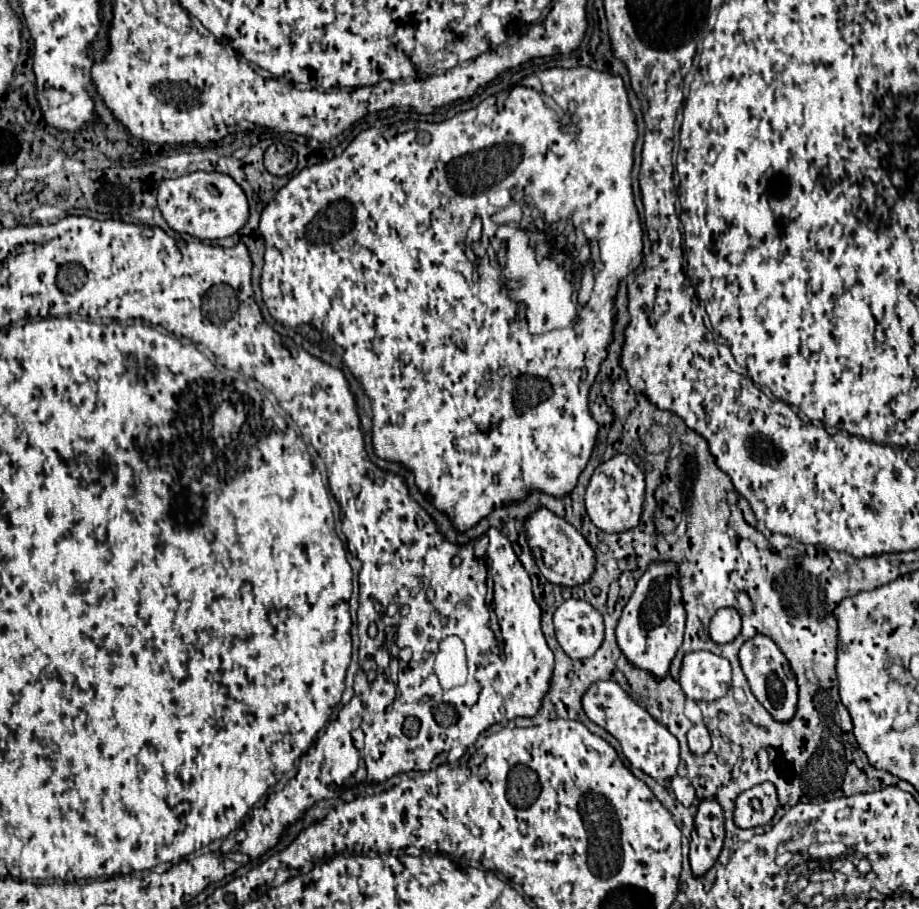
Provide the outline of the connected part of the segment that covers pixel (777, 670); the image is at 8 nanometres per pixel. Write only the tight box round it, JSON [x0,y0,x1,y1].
[740,636,796,722]

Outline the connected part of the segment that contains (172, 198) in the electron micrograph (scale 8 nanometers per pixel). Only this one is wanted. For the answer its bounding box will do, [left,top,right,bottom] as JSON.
[158,172,248,240]

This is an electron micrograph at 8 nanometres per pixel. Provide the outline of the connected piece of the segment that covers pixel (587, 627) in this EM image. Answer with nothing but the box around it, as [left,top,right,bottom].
[554,600,604,658]

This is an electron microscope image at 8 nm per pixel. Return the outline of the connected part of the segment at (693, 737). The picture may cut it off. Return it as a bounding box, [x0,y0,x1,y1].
[688,726,710,754]

